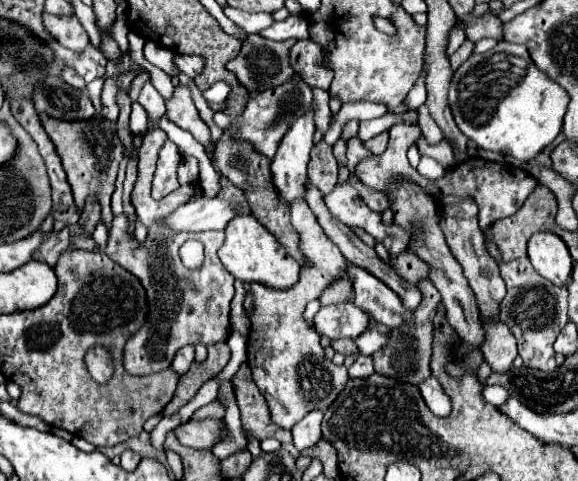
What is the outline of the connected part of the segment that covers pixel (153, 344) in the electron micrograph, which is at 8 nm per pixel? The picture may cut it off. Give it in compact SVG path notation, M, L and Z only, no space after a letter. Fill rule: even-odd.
M160 128L148 132L142 137L140 160L138 160L138 180L130 194L130 200L136 208L136 216L148 228L148 238L144 242L136 242L128 234L126 216L114 216L112 230L108 236L106 254L114 262L118 262L124 270L140 278L140 284L146 290L148 298L148 320L140 330L128 340L124 348L124 368L134 376L154 374L160 370L170 368L174 354L186 344L204 344L212 346L224 342L230 334L230 300L234 296L234 278L224 270L218 248L224 242L224 232L174 232L164 224L150 224L148 208L156 208L160 204L152 204L154 198L150 196L152 176L158 162L158 150L168 139ZM146 208L146 212L144 212ZM196 238L204 244L204 264L198 270L188 270L180 256L178 248L188 240Z

